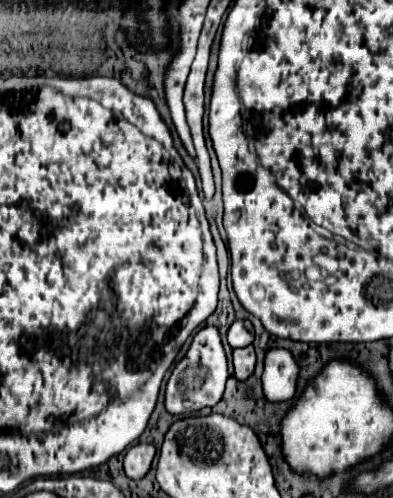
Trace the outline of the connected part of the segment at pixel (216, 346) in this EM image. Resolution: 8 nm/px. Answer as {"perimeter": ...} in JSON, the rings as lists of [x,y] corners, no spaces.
{"perimeter":[[[206,326],[192,338],[192,344],[186,352],[186,356],[176,364],[172,370],[168,382],[166,382],[166,394],[164,394],[164,406],[170,414],[192,414],[206,406],[214,406],[220,402],[224,394],[224,384],[228,378],[226,368],[226,354],[220,340],[220,334],[214,326]]]}

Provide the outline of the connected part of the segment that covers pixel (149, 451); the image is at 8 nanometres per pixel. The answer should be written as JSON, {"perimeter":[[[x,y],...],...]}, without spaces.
{"perimeter":[[[134,444],[126,456],[124,456],[124,472],[130,480],[140,480],[148,474],[150,466],[152,466],[152,460],[154,460],[154,454],[156,454],[156,448],[154,444]]]}

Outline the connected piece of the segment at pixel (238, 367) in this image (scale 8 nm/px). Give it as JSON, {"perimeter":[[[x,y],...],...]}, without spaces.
{"perimeter":[[[254,346],[236,348],[232,352],[232,362],[234,362],[234,376],[236,376],[236,380],[240,380],[240,382],[246,380],[254,372],[254,364],[256,364]]]}

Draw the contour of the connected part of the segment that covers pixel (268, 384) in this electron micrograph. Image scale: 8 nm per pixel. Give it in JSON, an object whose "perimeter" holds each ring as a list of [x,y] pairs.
{"perimeter":[[[270,348],[264,358],[262,388],[270,402],[288,402],[296,394],[300,366],[286,348]]]}

